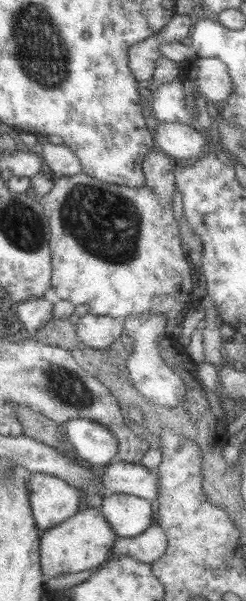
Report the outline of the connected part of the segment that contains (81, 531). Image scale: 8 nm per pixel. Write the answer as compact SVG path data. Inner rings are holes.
M84 505L71 519L43 532L40 563L43 564L46 582L56 576L99 568L112 557L119 537L112 525L108 523L108 517L101 512L99 507Z

